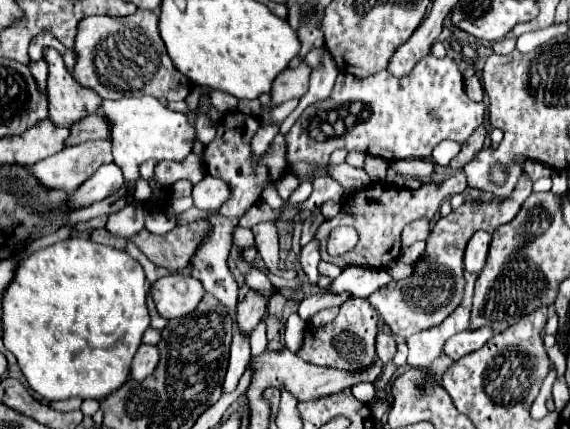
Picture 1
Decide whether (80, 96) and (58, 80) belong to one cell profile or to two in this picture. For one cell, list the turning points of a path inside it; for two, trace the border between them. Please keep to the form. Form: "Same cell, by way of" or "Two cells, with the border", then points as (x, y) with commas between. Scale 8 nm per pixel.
Same cell, by way of (70, 92)

